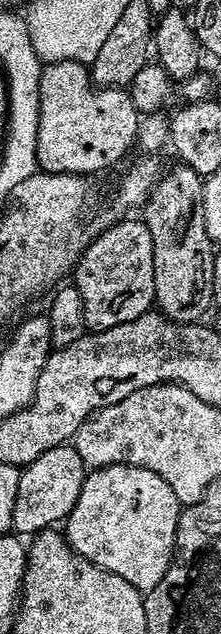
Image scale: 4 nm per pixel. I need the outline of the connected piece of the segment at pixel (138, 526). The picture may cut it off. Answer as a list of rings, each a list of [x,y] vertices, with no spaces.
[[[105,465],[102,469],[90,469],[87,472],[84,487],[80,487],[80,499],[76,499],[76,507],[72,507],[65,519],[64,536],[84,559],[107,569],[109,573],[120,575],[120,579],[128,579],[132,587],[149,591],[156,587],[156,583],[160,583],[160,579],[164,579],[164,571],[168,571],[170,560],[174,558],[178,508],[179,503],[172,487],[168,487],[168,483],[164,483],[156,471],[135,465]]]

